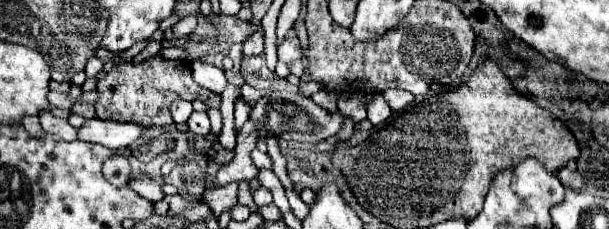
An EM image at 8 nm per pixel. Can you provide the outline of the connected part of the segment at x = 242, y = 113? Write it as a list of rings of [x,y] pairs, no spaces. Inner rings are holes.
[[[239,94],[237,96],[237,100],[235,100],[235,124],[237,124],[237,128],[241,128],[243,124],[245,124],[245,120],[249,118],[249,110],[251,110],[251,106],[245,102],[245,98]]]

